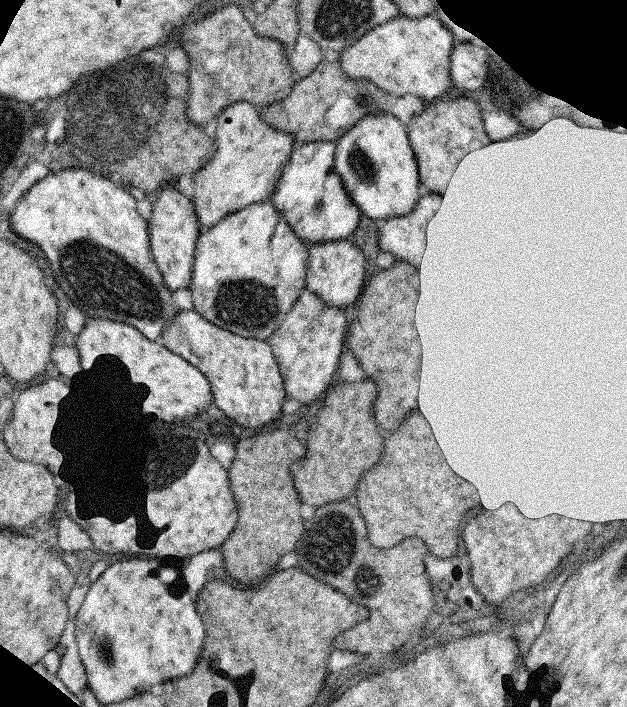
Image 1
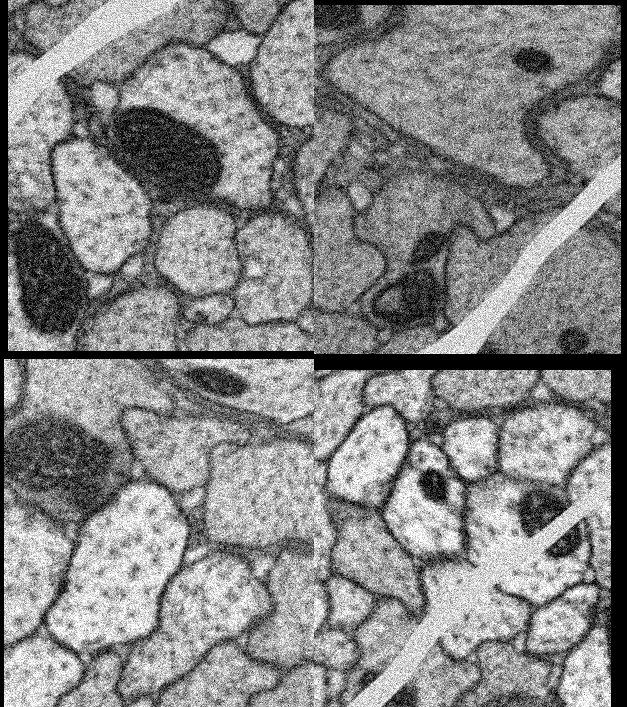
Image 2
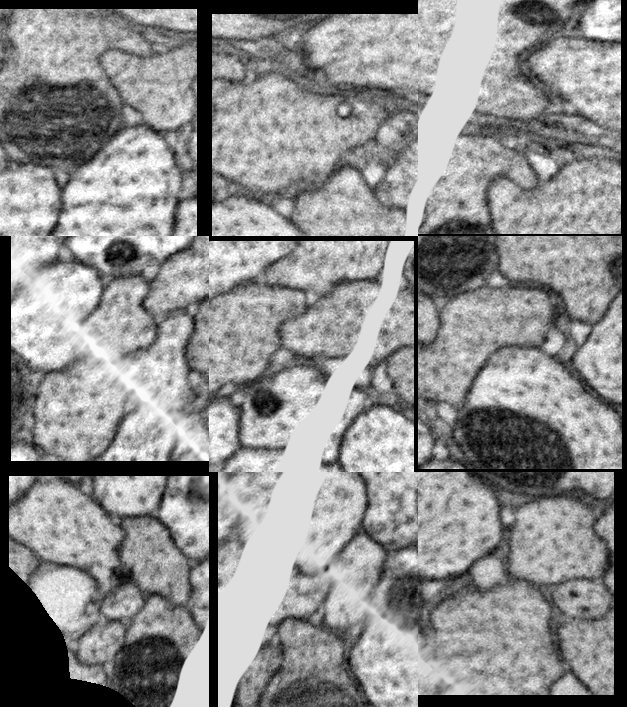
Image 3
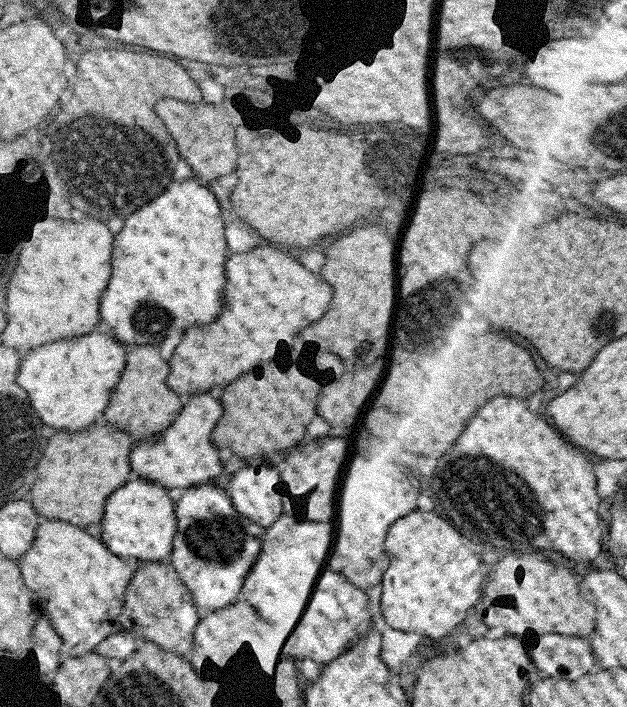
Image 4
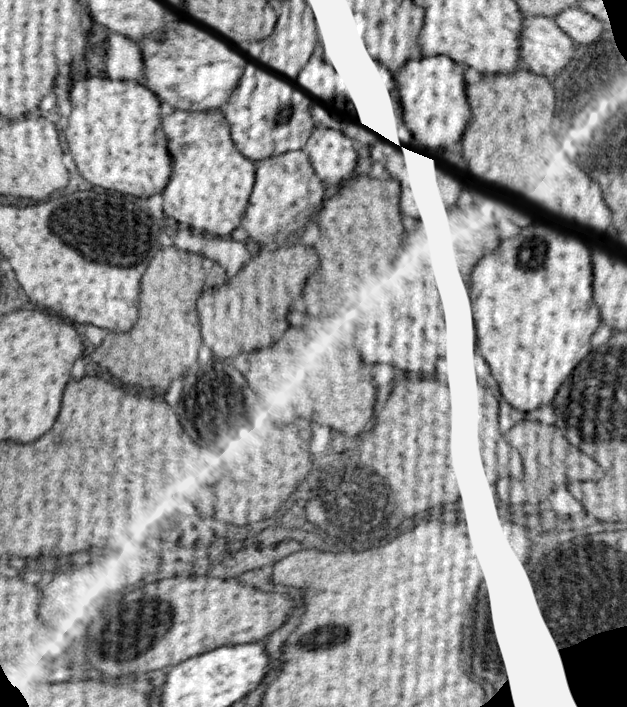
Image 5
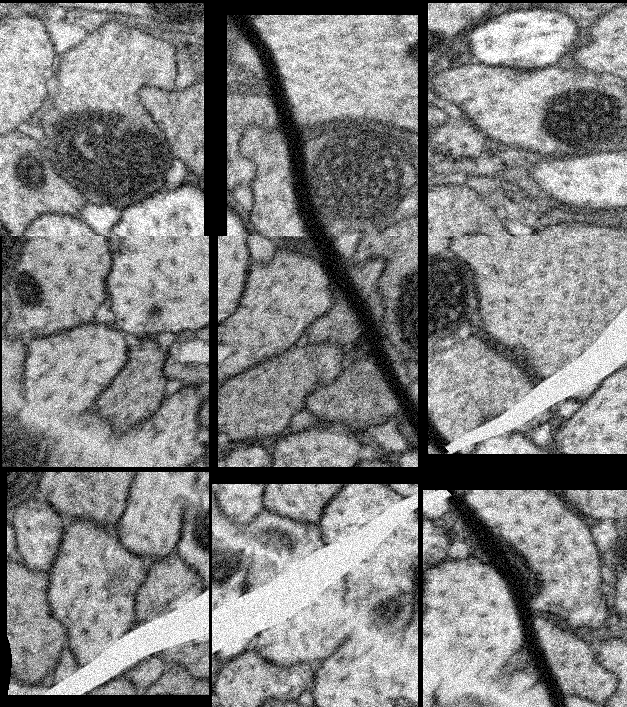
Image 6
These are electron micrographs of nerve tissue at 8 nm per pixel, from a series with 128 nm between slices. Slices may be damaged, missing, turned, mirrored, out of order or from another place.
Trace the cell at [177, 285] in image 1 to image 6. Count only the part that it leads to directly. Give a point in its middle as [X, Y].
[371, 683]

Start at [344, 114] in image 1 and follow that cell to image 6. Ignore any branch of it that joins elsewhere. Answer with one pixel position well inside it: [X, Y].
[172, 602]

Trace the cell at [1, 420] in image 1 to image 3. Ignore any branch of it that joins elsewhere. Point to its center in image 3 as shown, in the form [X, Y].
[587, 599]

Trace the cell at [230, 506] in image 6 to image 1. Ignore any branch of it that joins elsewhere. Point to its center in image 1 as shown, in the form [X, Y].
[338, 272]

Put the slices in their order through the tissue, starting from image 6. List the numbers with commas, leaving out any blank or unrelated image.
6, 5, 4, 3, 2, 1

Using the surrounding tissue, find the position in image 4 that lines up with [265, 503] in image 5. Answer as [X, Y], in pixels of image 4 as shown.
[442, 211]

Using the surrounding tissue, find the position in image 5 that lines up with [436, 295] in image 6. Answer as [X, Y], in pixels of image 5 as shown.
[207, 402]

